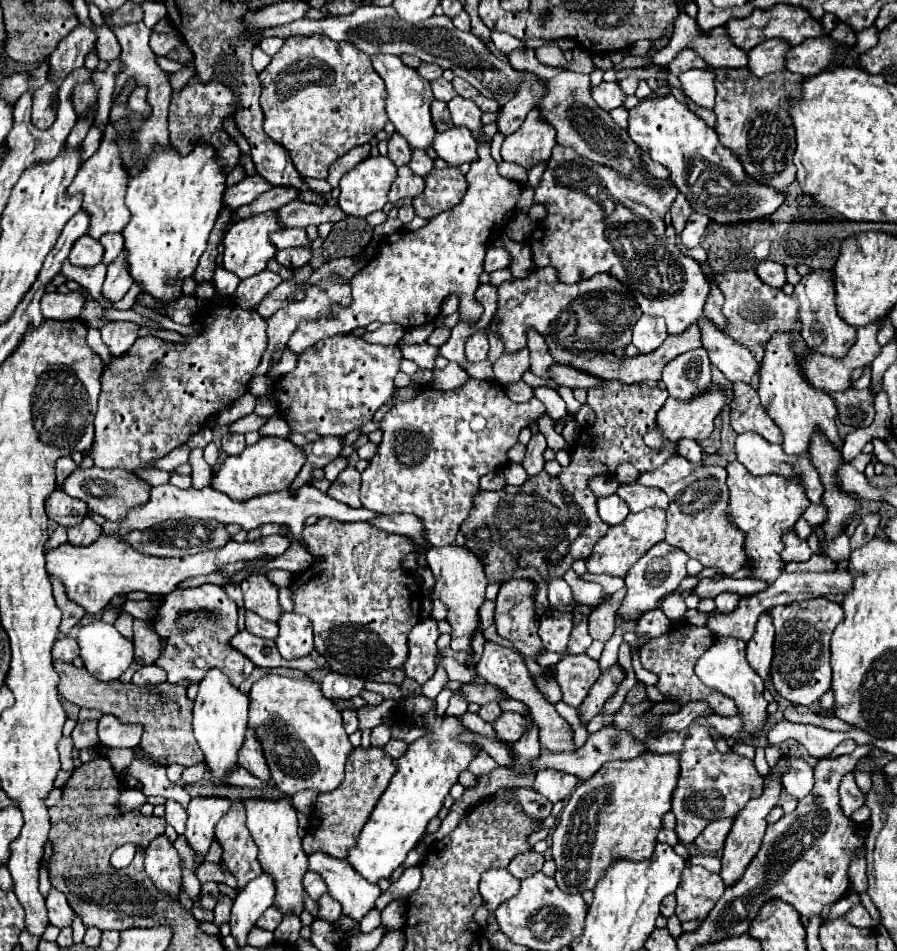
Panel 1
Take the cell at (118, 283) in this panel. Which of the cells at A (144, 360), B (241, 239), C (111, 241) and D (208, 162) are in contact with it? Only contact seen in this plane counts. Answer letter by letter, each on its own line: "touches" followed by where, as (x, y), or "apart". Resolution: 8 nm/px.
A: apart
B: apart
C: touches (114, 261)
D: touches (126, 270)

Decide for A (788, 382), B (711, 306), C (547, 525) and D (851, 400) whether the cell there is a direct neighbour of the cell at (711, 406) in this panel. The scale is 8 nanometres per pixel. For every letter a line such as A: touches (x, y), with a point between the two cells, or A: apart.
A: apart
B: apart
C: touches (652, 429)
D: apart

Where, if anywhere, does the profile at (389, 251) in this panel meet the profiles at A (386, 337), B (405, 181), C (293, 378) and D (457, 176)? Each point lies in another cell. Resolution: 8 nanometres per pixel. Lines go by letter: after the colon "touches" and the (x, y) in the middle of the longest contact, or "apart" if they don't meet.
A: touches (395, 323)
B: apart
C: touches (322, 339)
D: touches (457, 203)

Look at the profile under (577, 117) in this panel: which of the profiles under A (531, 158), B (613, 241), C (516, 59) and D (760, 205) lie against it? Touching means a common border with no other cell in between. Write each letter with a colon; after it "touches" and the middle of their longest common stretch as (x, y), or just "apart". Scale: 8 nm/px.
A: touches (547, 123)
B: touches (594, 161)
C: touches (554, 75)
D: touches (632, 139)

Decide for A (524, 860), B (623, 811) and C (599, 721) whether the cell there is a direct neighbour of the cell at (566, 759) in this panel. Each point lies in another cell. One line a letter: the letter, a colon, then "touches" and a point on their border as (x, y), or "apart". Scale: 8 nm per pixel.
A: apart
B: touches (611, 761)
C: touches (601, 727)

